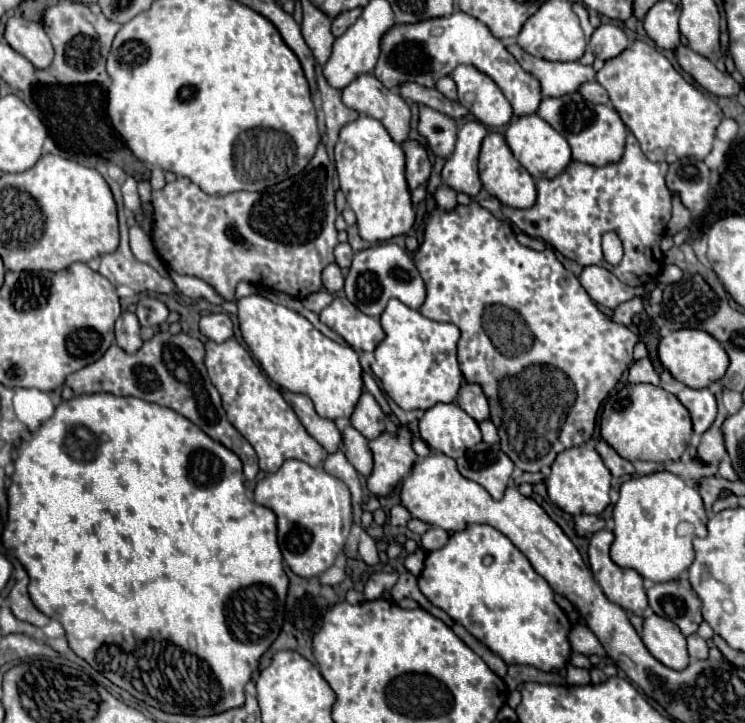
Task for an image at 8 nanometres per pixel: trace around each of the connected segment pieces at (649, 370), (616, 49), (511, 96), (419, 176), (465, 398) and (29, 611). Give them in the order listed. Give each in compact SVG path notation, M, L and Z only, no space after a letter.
M640 359L640 361L634 361L630 371L628 371L628 381L631 384L637 383L650 383L652 385L660 385L660 377L658 373L654 371L650 359Z
M602 23L600 27L594 29L588 47L598 59L608 61L608 59L620 55L628 47L628 37L622 31L622 27L614 25L614 23Z
M456 11L448 17L418 21L416 25L392 25L382 35L380 57L372 75L390 91L398 91L398 87L408 81L422 87L434 87L440 77L450 75L458 65L472 65L488 75L502 89L516 117L536 113L542 101L540 83L536 81L536 77L520 69L520 63L508 53L502 41L496 39L482 21L464 11Z
M416 141L402 143L402 149L406 153L406 181L410 191L424 185L430 177L430 161L424 151L424 147Z
M464 383L458 391L458 397L456 397L456 403L478 423L482 421L488 421L490 417L490 411L488 411L488 399L484 397L482 389L478 385L472 385L472 383Z
M20 579L20 581L16 581L16 585L12 587L12 591L10 591L10 595L8 595L12 613L14 613L20 621L28 621L28 623L32 623L32 625L36 625L36 627L48 625L50 619L34 607L34 603L32 603L30 597L28 597L28 589L26 589L26 587L28 587L28 579Z

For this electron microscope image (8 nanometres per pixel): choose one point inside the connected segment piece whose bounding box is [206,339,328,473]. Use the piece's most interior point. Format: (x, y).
(254, 407)

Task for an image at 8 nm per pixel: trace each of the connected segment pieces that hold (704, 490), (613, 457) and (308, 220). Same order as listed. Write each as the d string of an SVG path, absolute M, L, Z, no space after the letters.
M704 477L702 481L696 483L696 489L700 491L708 513L712 511L712 505L714 505L714 501L718 499L718 495L720 495L720 491L724 487L726 487L726 481L724 479L718 479L718 477Z
M600 439L600 441L596 443L596 451L598 451L598 455L600 455L602 461L604 461L604 465L610 469L610 473L612 473L614 477L632 475L632 473L634 473L632 463L626 461L624 457L620 457L604 439Z
M320 141L316 155L298 177L290 177L260 193L236 191L222 197L212 197L190 179L178 177L162 189L152 191L152 243L158 249L158 255L162 253L160 257L170 269L180 275L192 275L206 281L224 301L234 301L236 285L244 279L258 287L284 291L296 299L306 299L310 293L322 289L322 269L334 263L334 247L338 245L338 231L334 227L338 211L334 205L332 175L334 165L328 159L326 145Z

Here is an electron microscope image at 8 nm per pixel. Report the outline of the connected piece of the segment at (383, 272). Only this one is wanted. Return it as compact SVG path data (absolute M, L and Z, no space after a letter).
M380 243L374 247L368 247L364 251L358 251L352 259L352 267L346 277L344 293L352 305L356 305L362 313L370 317L380 317L386 303L394 297L400 299L410 309L420 309L426 297L424 281L414 267L410 255L400 249L396 243Z

